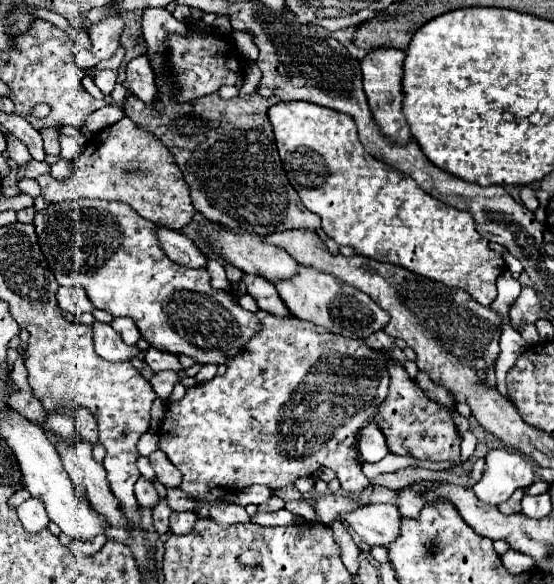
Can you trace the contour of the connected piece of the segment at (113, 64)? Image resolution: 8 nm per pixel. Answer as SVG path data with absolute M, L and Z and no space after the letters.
M120 48L118 52L116 52L116 56L114 58L110 58L110 60L102 60L102 62L98 62L96 66L94 66L94 70L92 70L92 78L96 76L96 74L100 74L102 70L118 70L120 68L120 64L122 64L122 58L124 58L124 48Z

